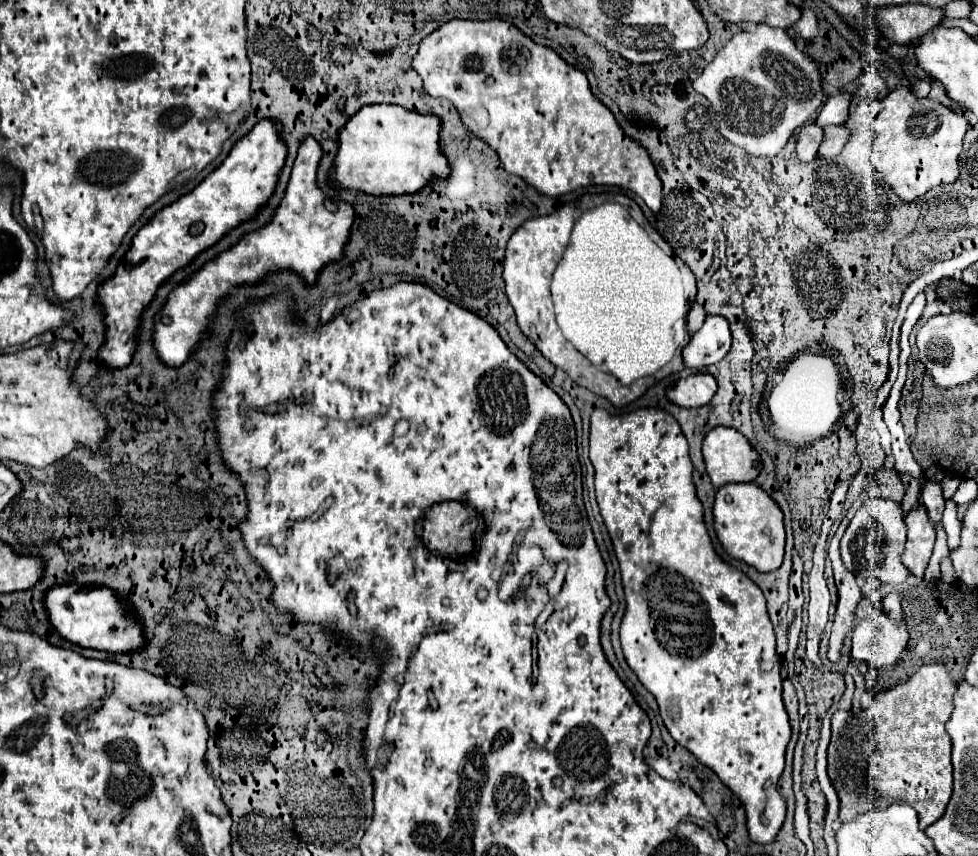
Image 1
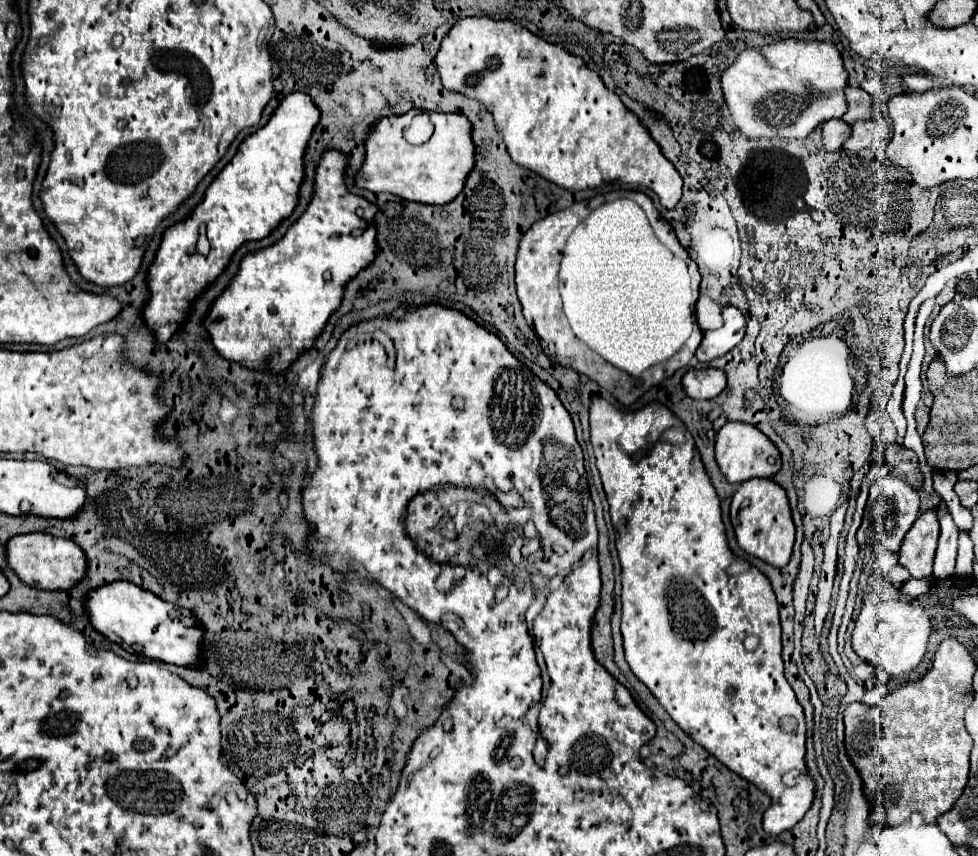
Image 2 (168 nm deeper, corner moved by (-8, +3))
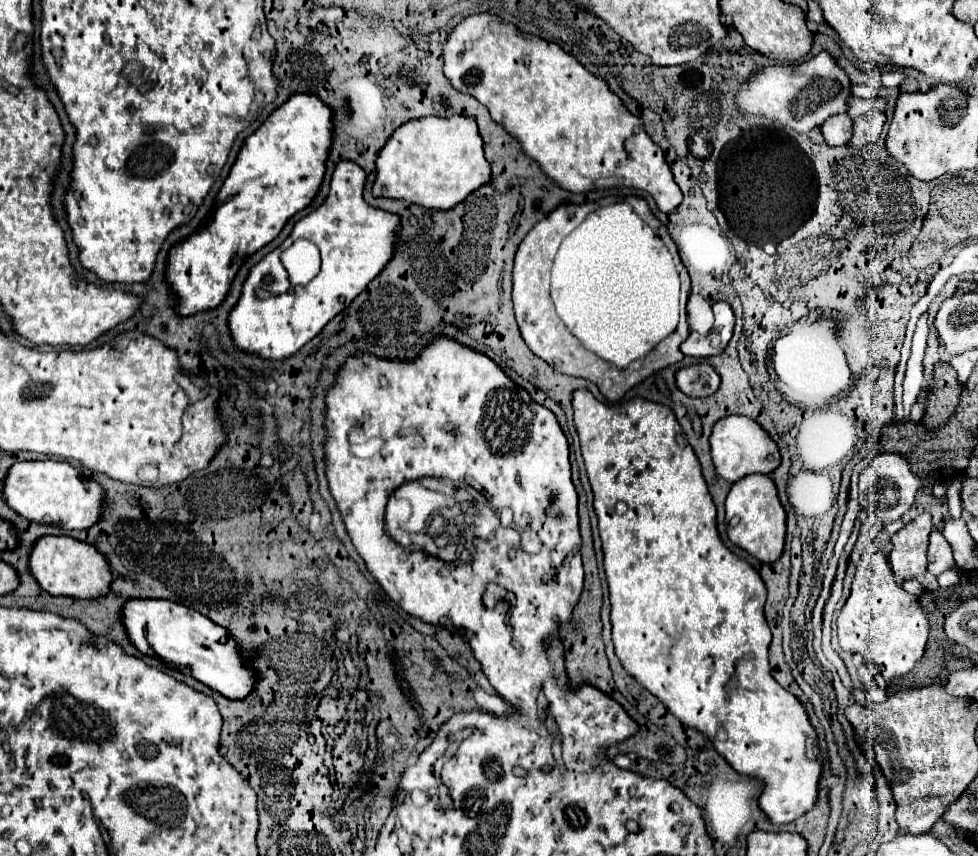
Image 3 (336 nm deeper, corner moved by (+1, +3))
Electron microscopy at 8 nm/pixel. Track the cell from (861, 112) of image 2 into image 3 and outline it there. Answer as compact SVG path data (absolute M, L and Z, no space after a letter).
M850 96L848 102L850 102L850 104L848 104L846 114L848 114L850 118L858 118L858 116L868 114L868 112L874 110L874 108L882 108L882 104L878 102L878 98L876 98L876 100L864 100L864 98L858 98L858 96Z

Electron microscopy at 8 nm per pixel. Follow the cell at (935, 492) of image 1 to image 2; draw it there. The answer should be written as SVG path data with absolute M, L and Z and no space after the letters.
M947 510L939 512L939 522L941 522L941 536L939 536L937 552L935 552L933 576L935 578L949 578L955 572L959 530L955 528L955 522L951 520L951 514Z

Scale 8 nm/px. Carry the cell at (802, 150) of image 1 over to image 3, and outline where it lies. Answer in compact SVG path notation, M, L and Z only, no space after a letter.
M834 114L820 126L820 130L828 146L842 146L852 138L852 120L848 114Z

